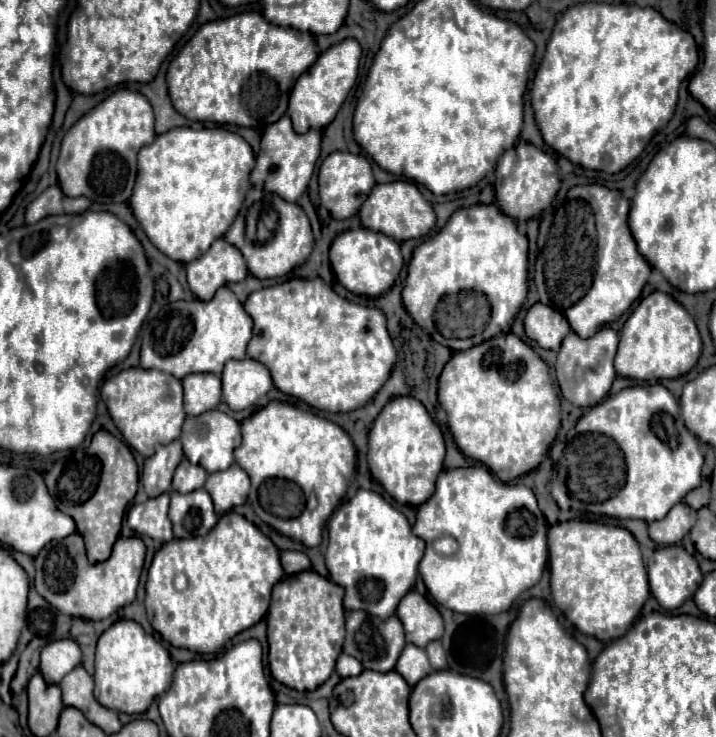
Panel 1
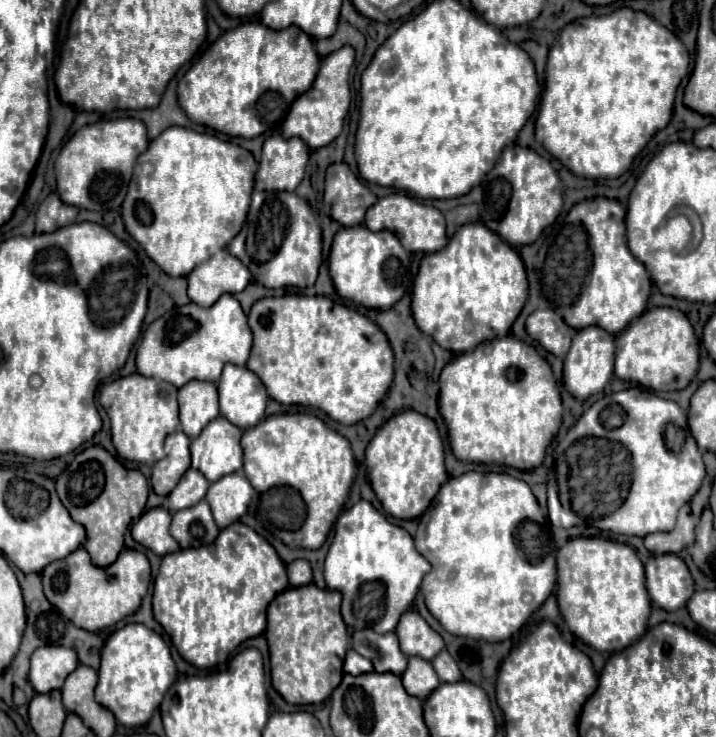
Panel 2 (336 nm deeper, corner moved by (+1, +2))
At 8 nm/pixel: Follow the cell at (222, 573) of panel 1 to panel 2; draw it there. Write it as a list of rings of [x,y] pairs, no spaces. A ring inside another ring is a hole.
[[[234,522],[220,530],[216,542],[208,548],[186,548],[162,558],[160,572],[154,580],[152,608],[156,622],[170,636],[178,654],[196,668],[212,668],[224,664],[244,640],[260,636],[266,630],[266,608],[286,588],[286,564],[278,558],[276,550],[250,526]]]

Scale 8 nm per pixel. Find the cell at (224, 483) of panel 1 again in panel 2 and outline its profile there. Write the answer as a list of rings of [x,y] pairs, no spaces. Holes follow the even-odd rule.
[[[242,472],[226,474],[210,484],[210,490],[206,492],[206,502],[210,504],[220,530],[230,526],[230,522],[240,520],[240,516],[248,510],[252,494],[254,488]]]

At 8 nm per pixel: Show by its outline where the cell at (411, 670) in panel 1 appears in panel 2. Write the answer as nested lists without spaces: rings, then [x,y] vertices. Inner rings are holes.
[[[418,656],[408,658],[408,666],[400,678],[402,678],[406,692],[414,694],[420,700],[426,700],[430,690],[434,690],[434,686],[440,684],[438,676],[434,674],[432,664],[426,662],[424,658],[418,658]]]

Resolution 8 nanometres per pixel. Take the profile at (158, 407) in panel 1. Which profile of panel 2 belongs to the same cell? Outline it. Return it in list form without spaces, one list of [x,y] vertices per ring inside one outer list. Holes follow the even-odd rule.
[[[130,374],[104,384],[98,396],[112,424],[112,442],[120,458],[154,464],[162,460],[164,438],[178,428],[178,402],[176,386],[158,378],[146,378],[142,374]]]

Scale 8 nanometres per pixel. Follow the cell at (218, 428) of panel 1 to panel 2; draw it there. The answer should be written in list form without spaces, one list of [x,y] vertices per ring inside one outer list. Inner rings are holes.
[[[218,416],[204,426],[204,430],[192,440],[192,446],[198,446],[200,458],[196,468],[210,480],[232,474],[242,468],[242,430]]]

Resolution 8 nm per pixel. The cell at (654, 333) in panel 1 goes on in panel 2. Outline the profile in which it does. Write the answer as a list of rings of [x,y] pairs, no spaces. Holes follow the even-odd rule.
[[[648,308],[616,336],[616,376],[646,388],[670,392],[690,384],[698,370],[698,340],[684,312],[676,308]]]

